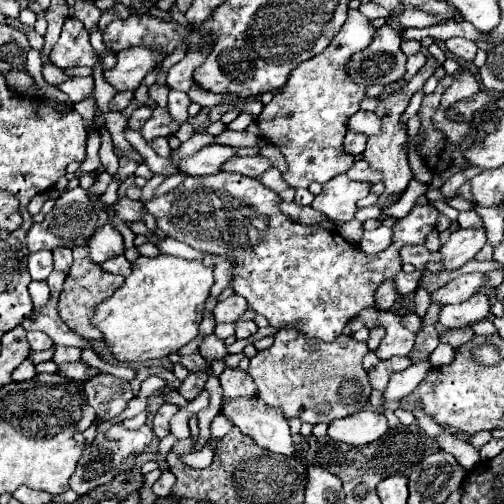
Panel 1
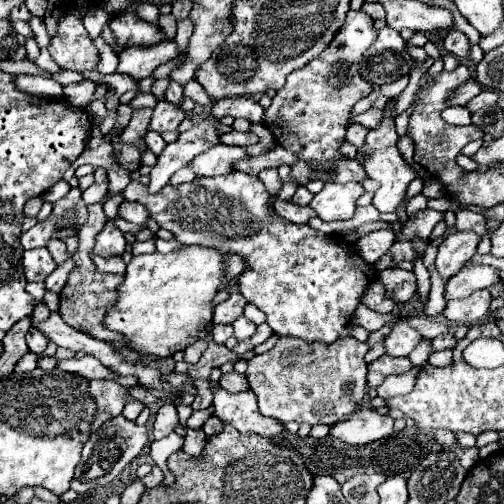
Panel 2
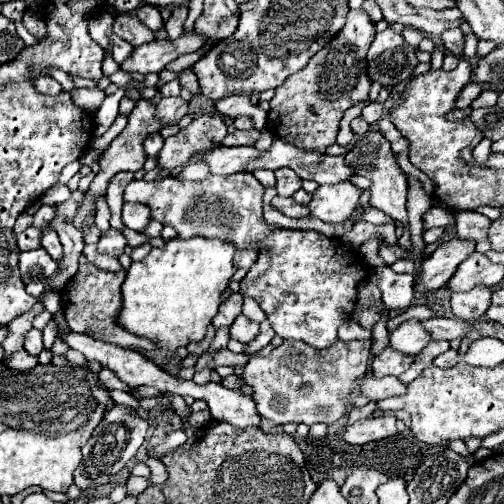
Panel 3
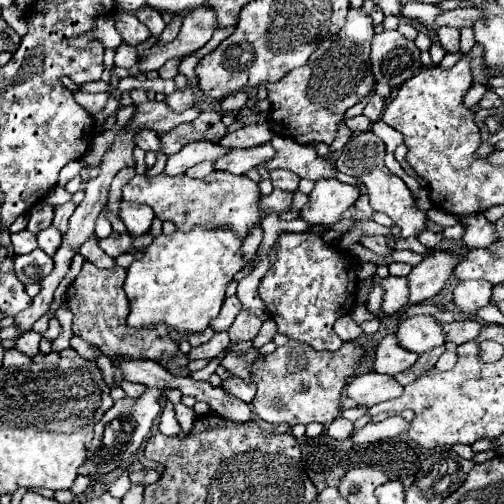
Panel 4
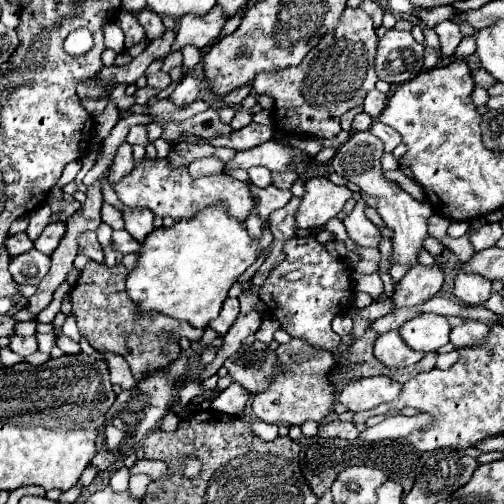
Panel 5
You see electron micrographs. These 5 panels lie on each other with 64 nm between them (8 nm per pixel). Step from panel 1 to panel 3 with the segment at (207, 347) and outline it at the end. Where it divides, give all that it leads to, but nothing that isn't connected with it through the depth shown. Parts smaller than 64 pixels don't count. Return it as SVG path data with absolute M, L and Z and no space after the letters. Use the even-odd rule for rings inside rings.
M222 348L222 350L218 350L212 356L202 356L196 362L196 370L205 367L216 369L218 366L232 366L232 368L240 366L240 368L244 368L248 364L248 360L250 360L250 354L244 354L244 352L242 354L234 354L228 348Z

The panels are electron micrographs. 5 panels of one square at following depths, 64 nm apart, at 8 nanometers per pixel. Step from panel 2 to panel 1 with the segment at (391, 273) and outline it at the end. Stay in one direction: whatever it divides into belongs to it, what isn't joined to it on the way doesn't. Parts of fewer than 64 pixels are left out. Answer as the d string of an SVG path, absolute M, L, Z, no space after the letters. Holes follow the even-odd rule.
M418 270L410 273L401 271L394 277L394 288L396 288L396 292L400 296L408 296L408 294L412 294L416 290L418 280L420 280L420 272Z

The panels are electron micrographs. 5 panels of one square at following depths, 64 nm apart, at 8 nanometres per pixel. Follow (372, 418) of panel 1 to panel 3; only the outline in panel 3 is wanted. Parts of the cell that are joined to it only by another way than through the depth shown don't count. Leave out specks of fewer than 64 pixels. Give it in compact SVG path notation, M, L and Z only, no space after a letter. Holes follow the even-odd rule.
M392 414L376 416L376 418L364 418L354 424L348 424L344 430L344 440L348 444L368 444L372 440L382 440L398 434L396 428L398 418Z

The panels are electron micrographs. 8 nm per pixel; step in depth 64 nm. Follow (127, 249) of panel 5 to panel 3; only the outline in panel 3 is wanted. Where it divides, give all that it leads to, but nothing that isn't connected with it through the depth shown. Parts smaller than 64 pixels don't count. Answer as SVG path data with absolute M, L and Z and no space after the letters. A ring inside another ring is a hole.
M108 230L98 240L98 250L110 256L116 256L116 258L124 254L124 248L126 248L126 238L122 236L120 230Z

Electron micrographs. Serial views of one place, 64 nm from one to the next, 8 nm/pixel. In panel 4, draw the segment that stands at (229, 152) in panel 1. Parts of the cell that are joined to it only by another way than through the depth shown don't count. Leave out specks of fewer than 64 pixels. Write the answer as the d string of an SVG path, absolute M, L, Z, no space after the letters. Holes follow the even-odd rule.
M260 144L256 148L238 148L238 150L230 150L226 156L218 158L214 162L214 168L216 170L226 170L226 172L232 172L232 174L244 174L264 162L270 162L274 158L276 150L272 148L272 144Z

